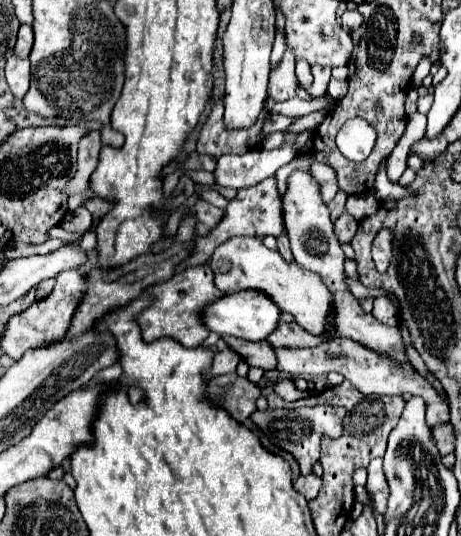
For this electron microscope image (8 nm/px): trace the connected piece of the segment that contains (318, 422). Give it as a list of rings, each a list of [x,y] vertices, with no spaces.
[[[315,405],[315,407],[299,407],[299,409],[267,409],[267,411],[255,411],[251,415],[251,421],[271,439],[271,443],[289,455],[295,457],[299,463],[301,475],[311,473],[313,463],[319,461],[321,451],[321,439],[323,437],[339,437],[343,431],[343,417],[347,411],[343,407],[329,407],[329,405]]]

